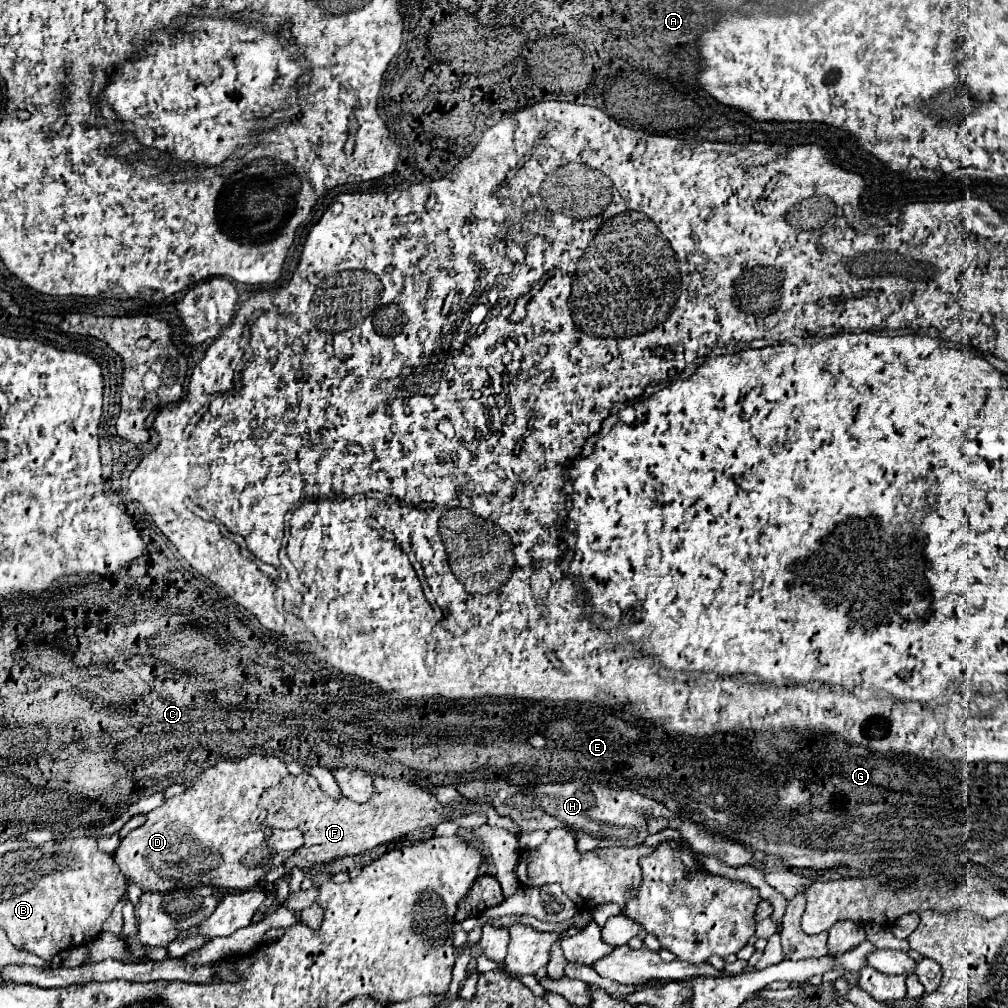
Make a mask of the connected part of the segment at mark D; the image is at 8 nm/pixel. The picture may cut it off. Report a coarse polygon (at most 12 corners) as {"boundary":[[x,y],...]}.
{"boundary":[[276,756],[206,768],[146,814],[114,860],[142,890],[254,888],[300,830],[256,800]]}

